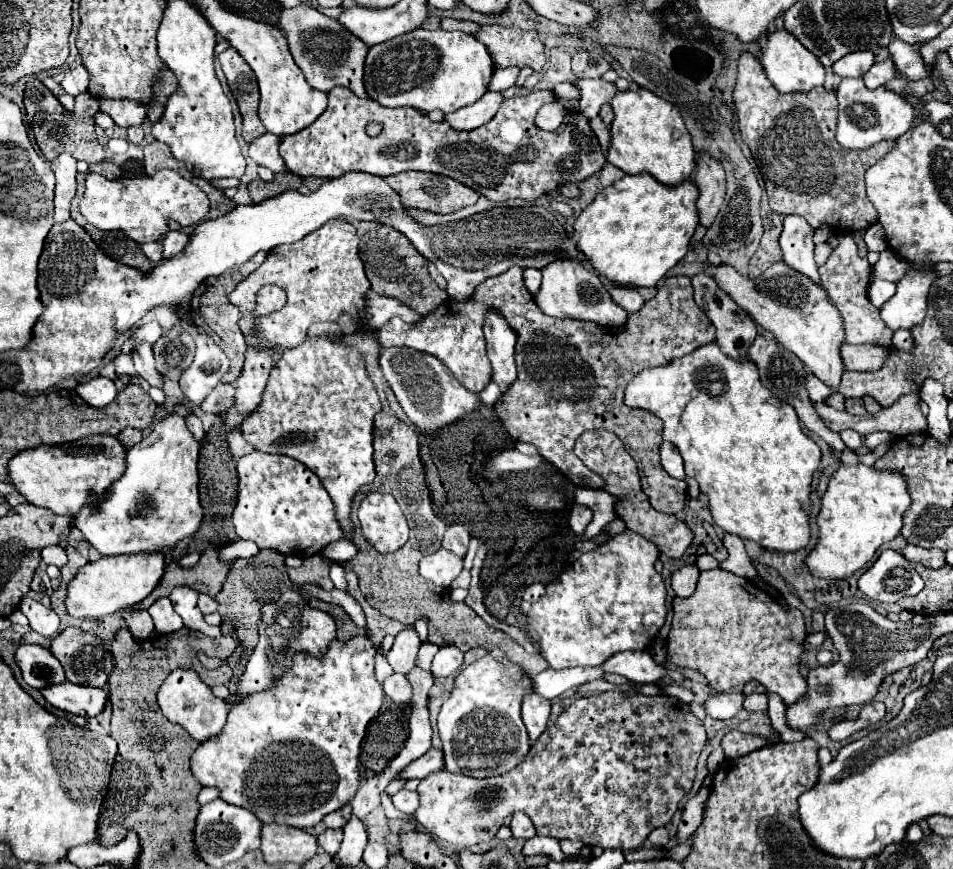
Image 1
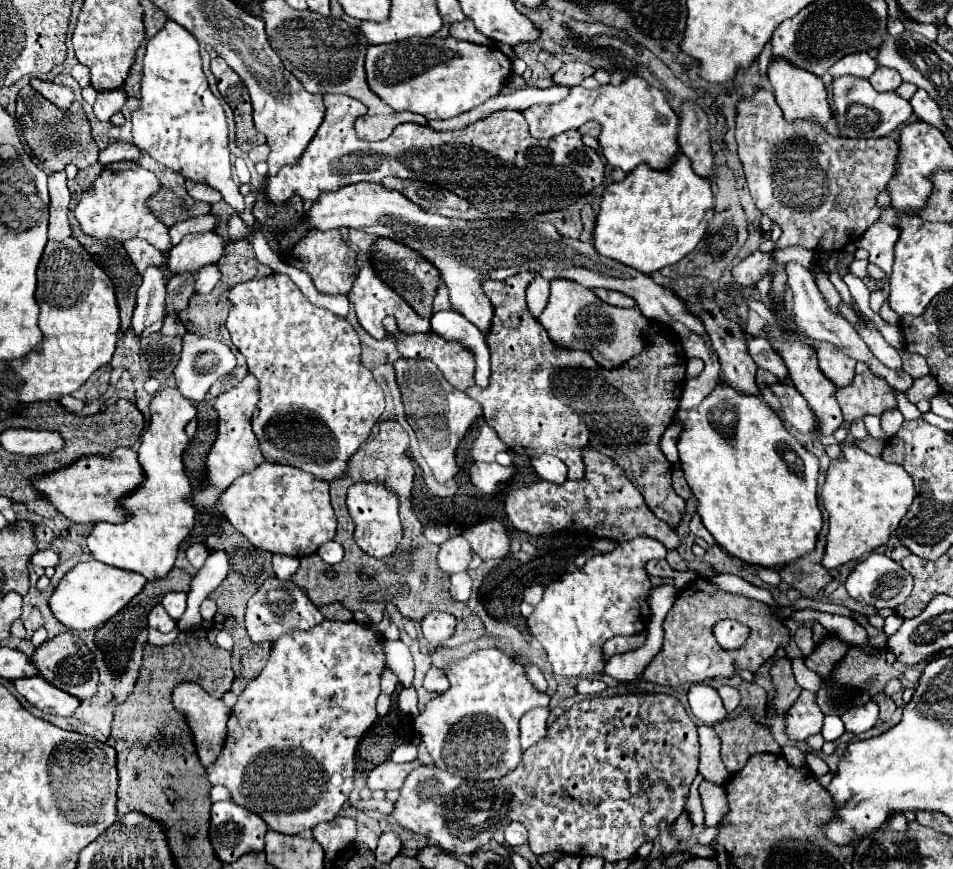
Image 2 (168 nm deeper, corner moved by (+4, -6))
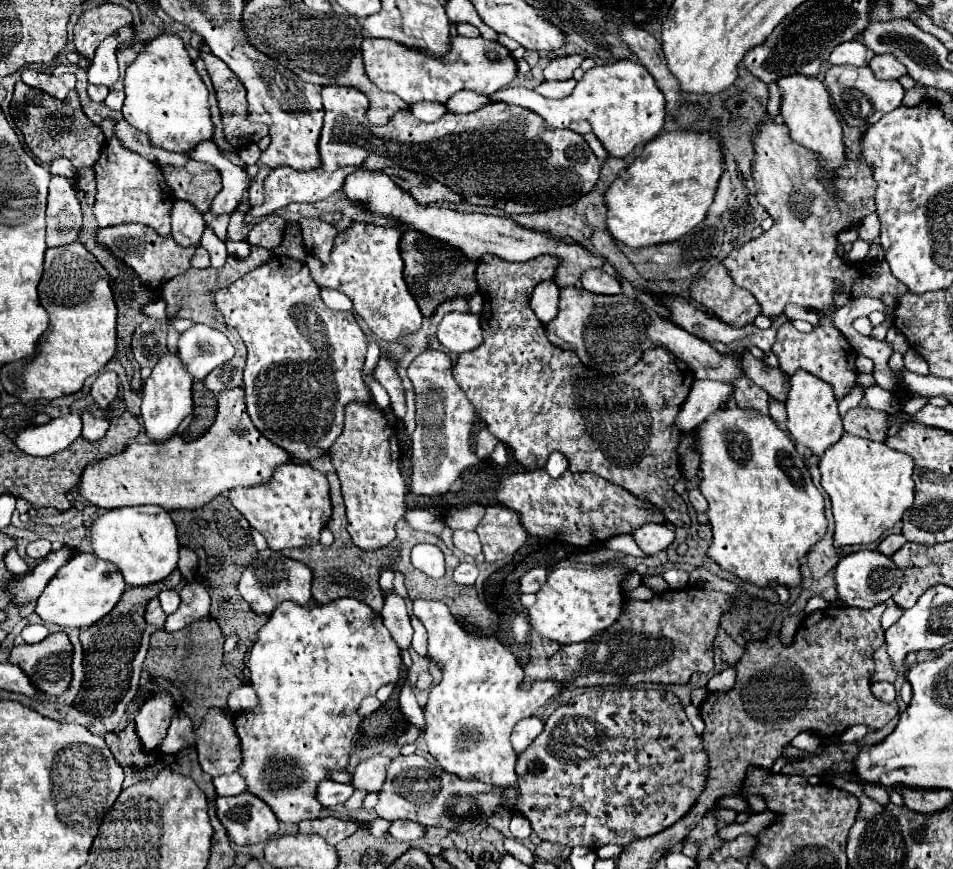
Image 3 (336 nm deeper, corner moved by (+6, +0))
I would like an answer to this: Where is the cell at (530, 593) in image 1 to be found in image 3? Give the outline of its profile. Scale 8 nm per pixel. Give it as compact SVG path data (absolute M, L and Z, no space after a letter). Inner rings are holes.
M533 568L521 578L521 592L537 592L547 580L545 568Z

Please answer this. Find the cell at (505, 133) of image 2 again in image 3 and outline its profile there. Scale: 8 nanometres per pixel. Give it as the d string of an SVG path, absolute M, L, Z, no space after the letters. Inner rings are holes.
M323 86L321 90L323 108L325 108L325 124L319 140L319 152L323 166L311 172L297 172L289 166L279 166L271 170L265 180L265 204L253 206L243 214L243 226L253 224L257 218L263 218L277 208L283 208L291 202L317 202L333 192L341 190L343 180L355 168L369 168L369 170L383 170L389 166L401 166L405 170L421 172L447 188L455 194L463 196L469 204L479 206L493 206L501 208L507 214L523 214L523 212L545 212L551 208L561 208L573 204L583 194L591 192L595 182L599 180L601 166L597 156L591 152L585 138L573 130L555 130L529 112L529 108L505 104L505 102L489 102L477 112L471 114L445 114L437 122L421 122L409 110L397 112L385 126L371 126L365 112L369 110L369 100L357 88L347 86ZM473 130L481 132L481 138L473 138Z

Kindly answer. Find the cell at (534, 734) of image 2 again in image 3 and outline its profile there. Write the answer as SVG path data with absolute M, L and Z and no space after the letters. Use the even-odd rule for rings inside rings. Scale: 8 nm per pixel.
M537 716L517 722L513 728L513 734L511 734L511 744L513 744L515 752L521 754L527 746L533 744L537 734L541 734L541 732L543 732L543 722Z

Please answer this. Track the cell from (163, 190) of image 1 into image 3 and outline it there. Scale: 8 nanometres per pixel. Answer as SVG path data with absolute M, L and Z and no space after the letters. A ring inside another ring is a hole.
M107 116L101 120L99 128L105 134L105 146L101 150L101 158L95 162L95 180L97 180L97 196L95 196L95 218L101 228L115 226L123 222L141 222L157 230L157 234L165 236L171 232L171 206L173 206L173 190L165 184L163 172L159 164L149 162L137 152L123 146L123 142L115 136L113 126L115 118Z

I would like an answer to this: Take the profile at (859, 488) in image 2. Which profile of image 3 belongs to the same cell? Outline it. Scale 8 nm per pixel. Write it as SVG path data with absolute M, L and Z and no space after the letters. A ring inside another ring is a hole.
M843 434L839 442L829 446L819 462L821 486L831 498L835 518L835 546L855 546L881 540L913 504L913 458L889 448L885 442Z

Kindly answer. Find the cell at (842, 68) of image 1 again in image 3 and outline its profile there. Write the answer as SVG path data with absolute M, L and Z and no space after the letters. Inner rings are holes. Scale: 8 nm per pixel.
M857 40L843 42L829 54L829 64L843 64L843 66L867 66L873 52Z

